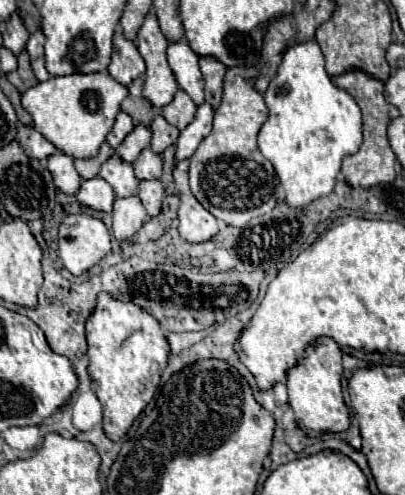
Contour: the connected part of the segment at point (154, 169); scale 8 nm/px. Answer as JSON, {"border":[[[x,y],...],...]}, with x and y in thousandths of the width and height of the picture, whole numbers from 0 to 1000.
{"border":[[[373,301],[348,305],[343,321],[328,329],[338,362],[398,362],[398,317]]]}

